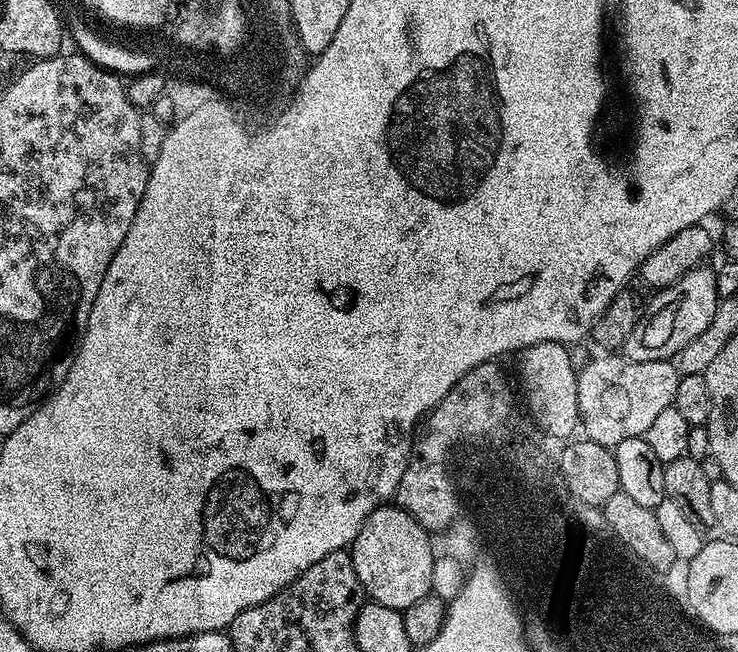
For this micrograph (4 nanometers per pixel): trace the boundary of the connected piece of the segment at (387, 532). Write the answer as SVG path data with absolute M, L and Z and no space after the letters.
M399 506L375 508L352 541L350 551L354 574L358 574L358 582L364 588L365 597L373 604L403 610L414 606L418 598L426 598L433 591L434 562L426 530Z

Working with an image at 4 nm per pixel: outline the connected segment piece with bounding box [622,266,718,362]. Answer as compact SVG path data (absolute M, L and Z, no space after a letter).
M701 266L690 270L678 282L669 288L661 288L651 301L647 301L644 314L638 326L626 338L622 355L634 362L654 362L655 360L672 360L680 355L680 351L698 334L710 326L718 303L716 291L716 272Z

